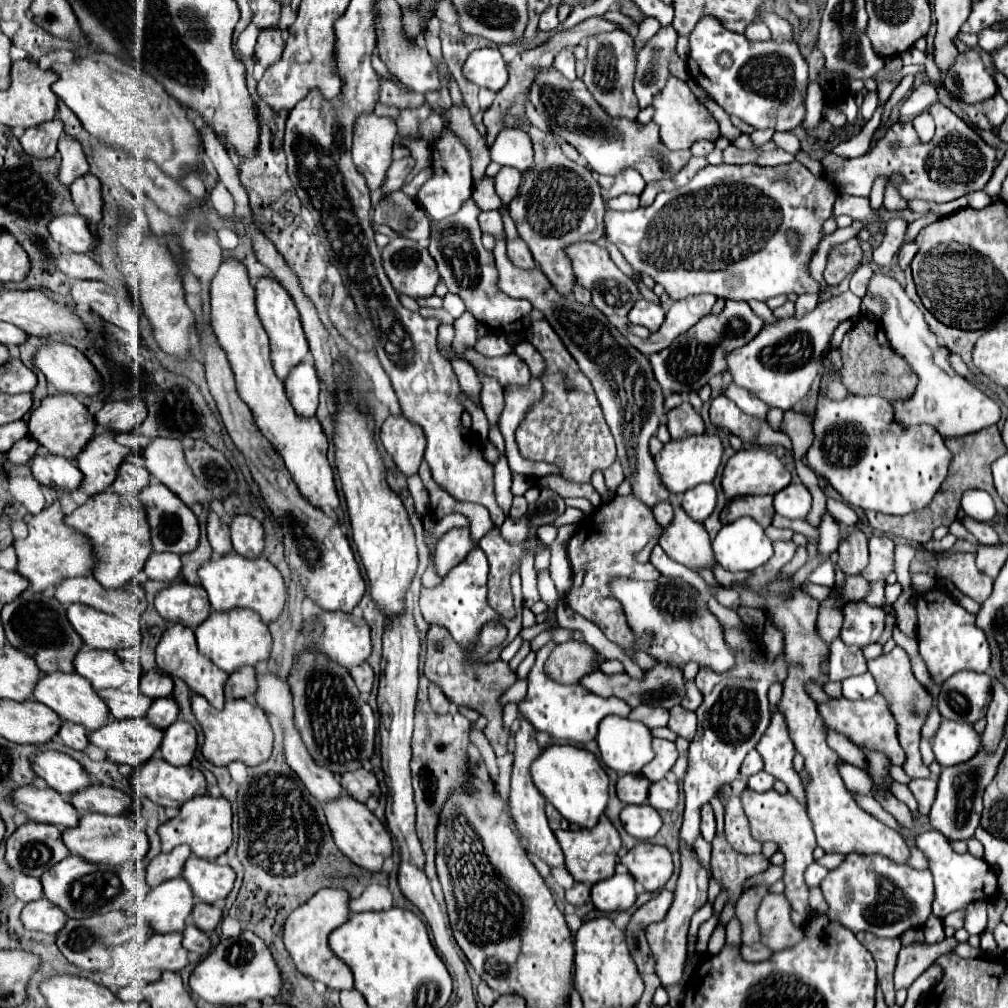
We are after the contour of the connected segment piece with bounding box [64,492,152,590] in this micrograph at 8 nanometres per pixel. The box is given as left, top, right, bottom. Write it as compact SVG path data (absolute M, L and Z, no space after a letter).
M102 492L96 498L88 498L84 506L78 506L70 516L64 518L68 526L78 530L82 536L88 536L96 564L92 576L108 590L128 584L138 570L144 568L152 546L148 536L148 522L144 520L144 508L128 508L120 504L120 496L114 492Z

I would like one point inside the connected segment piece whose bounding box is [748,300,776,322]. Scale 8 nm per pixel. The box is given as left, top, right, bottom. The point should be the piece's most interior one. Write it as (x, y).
(760, 308)

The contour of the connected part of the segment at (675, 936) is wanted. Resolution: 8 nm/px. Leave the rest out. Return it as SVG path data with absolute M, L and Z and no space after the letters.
M680 844L680 852L682 852L682 870L680 870L676 892L674 892L674 902L662 922L650 924L646 928L646 938L656 958L656 974L660 976L662 986L680 984L680 980L684 978L684 962L688 954L686 952L688 926L690 926L694 912L706 904L706 894L708 894L708 872L698 864L694 854L688 852L688 848L684 848L684 844Z

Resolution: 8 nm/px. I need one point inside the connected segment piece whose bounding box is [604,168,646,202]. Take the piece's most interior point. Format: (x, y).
(628, 180)

